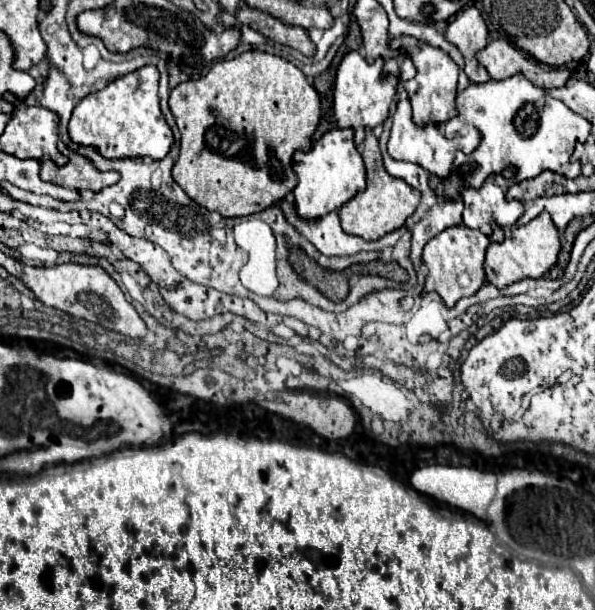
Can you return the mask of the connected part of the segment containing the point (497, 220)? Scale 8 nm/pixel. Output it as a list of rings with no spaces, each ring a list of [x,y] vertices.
[[[489,177],[481,189],[469,187],[461,195],[465,203],[463,223],[469,229],[477,229],[487,237],[491,235],[493,223],[499,227],[511,227],[523,215],[521,201],[507,201],[503,189],[495,185],[493,177]]]

